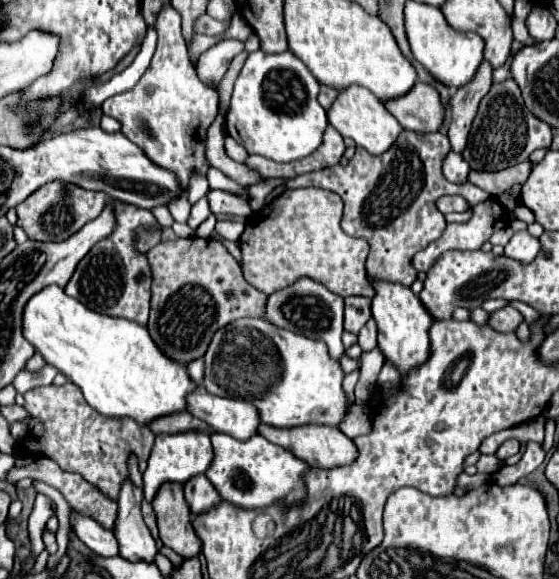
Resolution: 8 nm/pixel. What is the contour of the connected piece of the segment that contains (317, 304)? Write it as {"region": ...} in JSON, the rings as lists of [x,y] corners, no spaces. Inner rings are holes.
{"region":[[[299,279],[297,283],[275,291],[273,295],[267,297],[265,305],[265,315],[269,323],[281,329],[289,329],[293,333],[301,333],[311,339],[321,339],[329,347],[331,357],[341,357],[343,353],[343,343],[341,343],[341,333],[343,333],[343,297],[329,291],[327,287],[321,287],[321,283],[313,279]]]}

